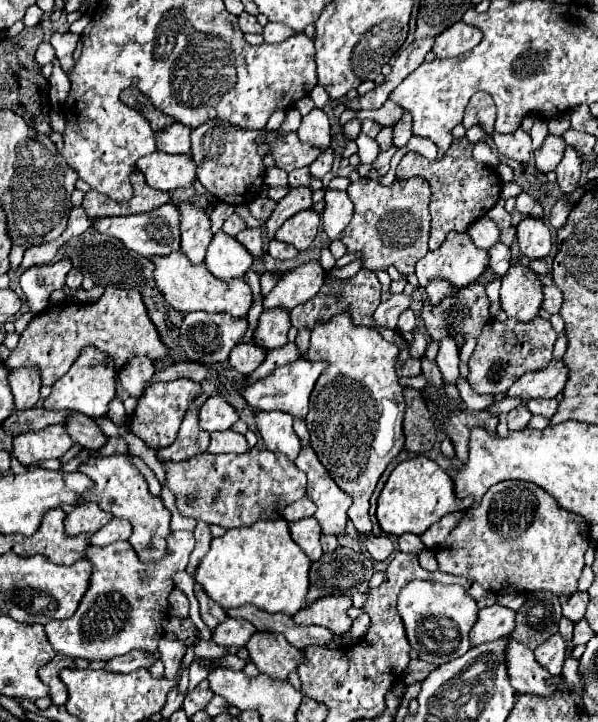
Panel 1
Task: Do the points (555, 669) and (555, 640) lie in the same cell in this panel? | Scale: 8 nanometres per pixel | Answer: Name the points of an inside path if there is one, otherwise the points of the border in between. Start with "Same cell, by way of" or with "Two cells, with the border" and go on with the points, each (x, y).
Same cell, by way of (559, 655)

